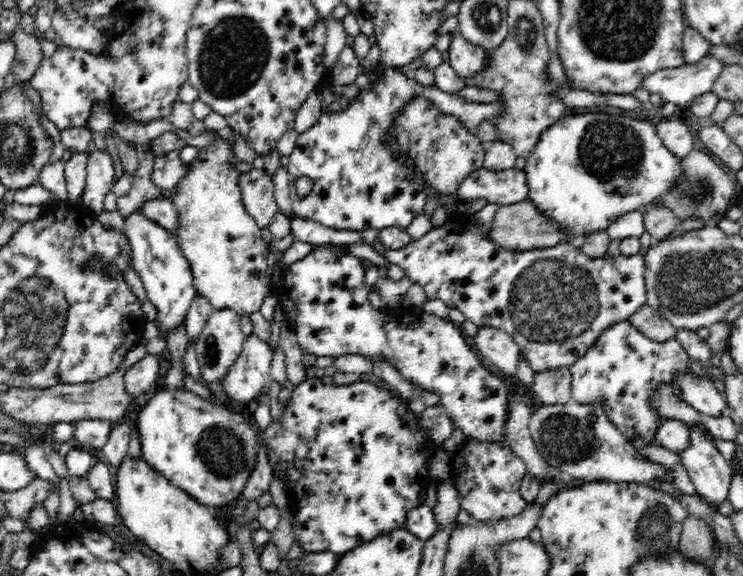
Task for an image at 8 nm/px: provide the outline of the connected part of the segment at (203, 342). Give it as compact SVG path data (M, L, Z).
M229 308L215 309L210 315L208 322L206 322L206 326L202 329L202 333L197 337L196 343L196 353L204 384L218 384L224 381L229 369L241 356L243 345L247 338L243 334L241 318L237 312Z

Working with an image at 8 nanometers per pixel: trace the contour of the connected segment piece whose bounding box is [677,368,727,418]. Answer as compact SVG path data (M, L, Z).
M688 368L685 374L677 379L677 384L682 400L692 409L714 418L723 416L727 399L716 389L712 380L693 375Z

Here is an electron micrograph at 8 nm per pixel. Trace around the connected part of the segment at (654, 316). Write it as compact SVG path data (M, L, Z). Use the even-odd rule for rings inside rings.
M642 305L627 320L633 324L642 335L649 337L652 341L660 343L676 338L678 328L672 326L663 316L660 316L659 310L656 312L648 305Z

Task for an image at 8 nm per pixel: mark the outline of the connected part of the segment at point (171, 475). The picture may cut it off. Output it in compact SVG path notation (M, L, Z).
M160 388L155 396L140 410L135 420L138 429L141 456L162 474L170 483L192 495L196 501L215 510L234 502L250 480L256 466L257 452L262 450L260 431L252 419L243 418L239 413L204 400L191 391L177 388Z

